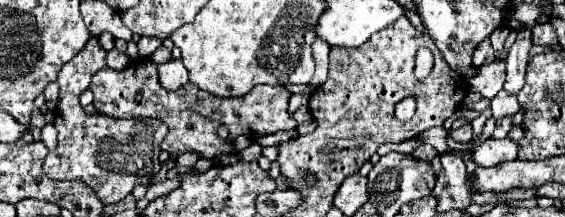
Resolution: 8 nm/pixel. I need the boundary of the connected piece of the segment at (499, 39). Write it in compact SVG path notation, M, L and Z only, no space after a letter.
M503 26L503 28L499 28L499 30L496 30L490 36L490 41L496 55L496 61L501 61L498 59L498 57L504 51L505 40L507 39L510 32L511 29L508 26Z

